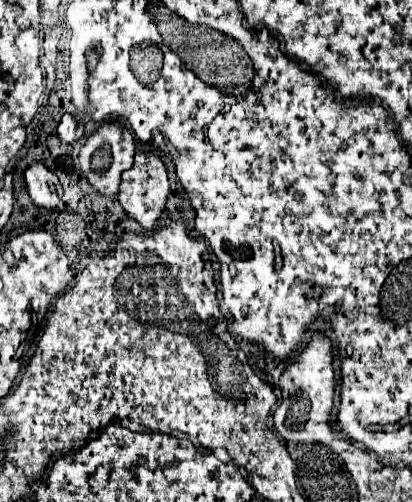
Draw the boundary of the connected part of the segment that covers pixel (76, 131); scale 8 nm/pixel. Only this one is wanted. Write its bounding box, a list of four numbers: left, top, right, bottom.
[57,114,83,144]

